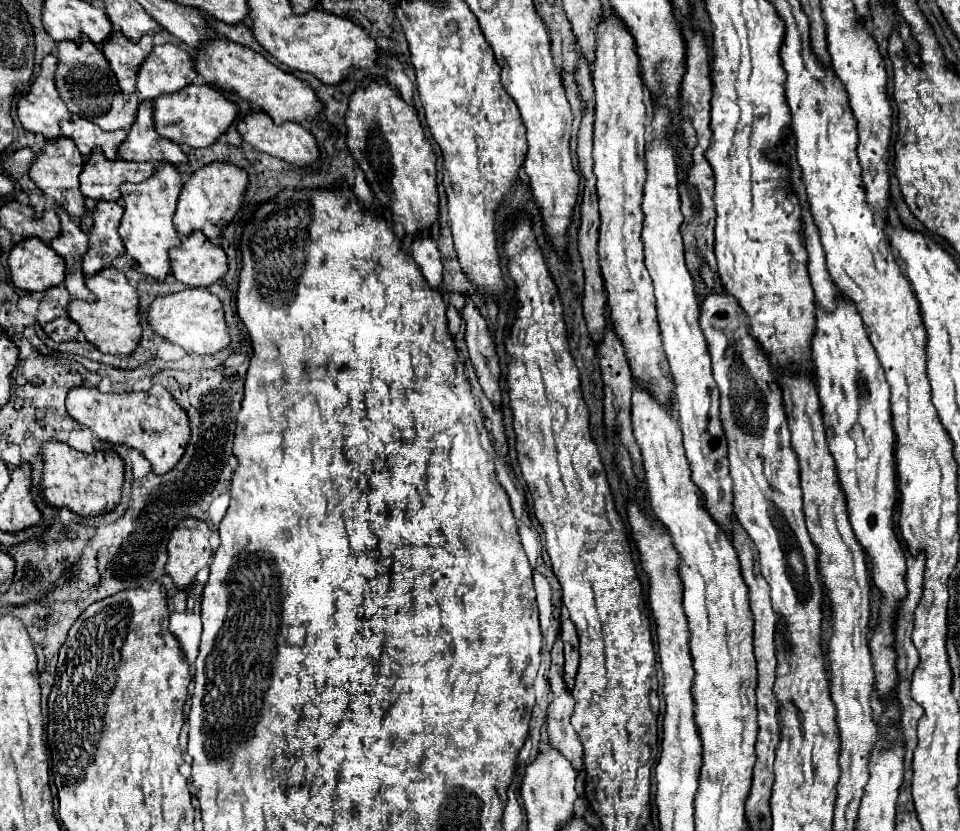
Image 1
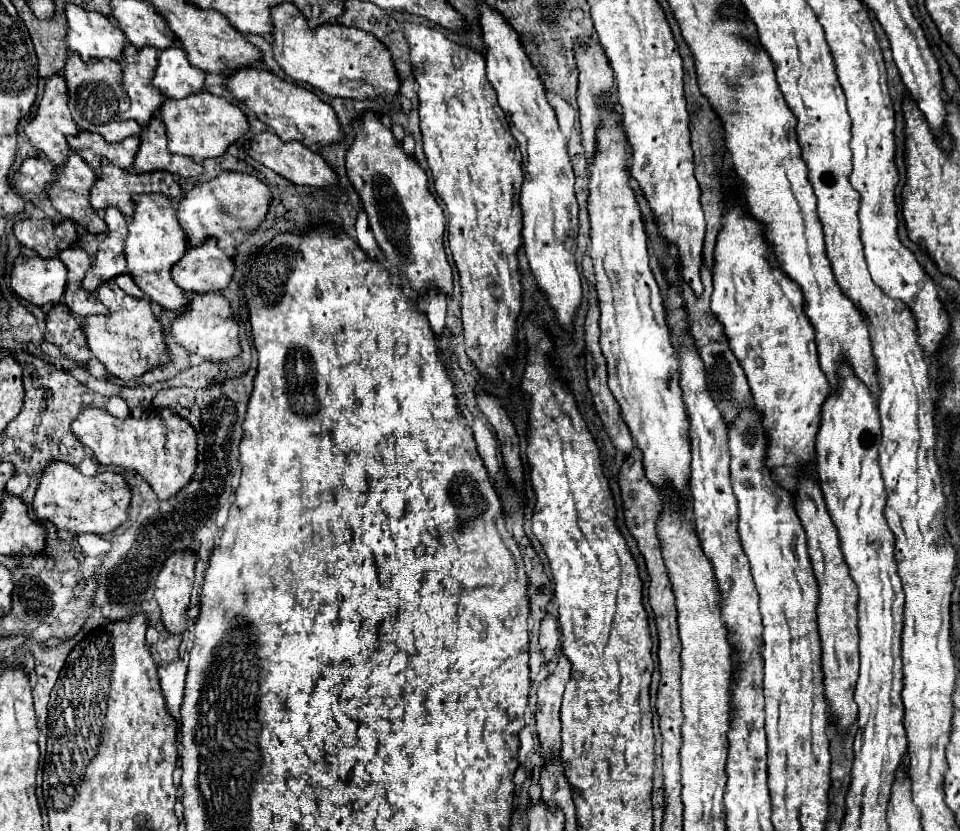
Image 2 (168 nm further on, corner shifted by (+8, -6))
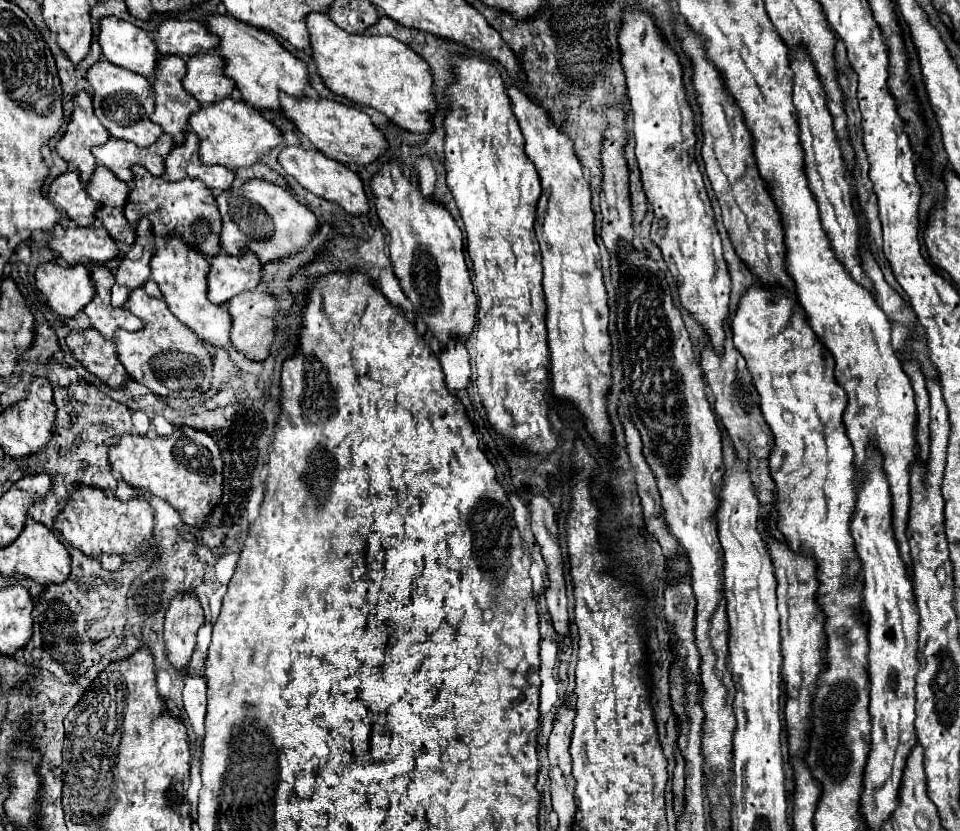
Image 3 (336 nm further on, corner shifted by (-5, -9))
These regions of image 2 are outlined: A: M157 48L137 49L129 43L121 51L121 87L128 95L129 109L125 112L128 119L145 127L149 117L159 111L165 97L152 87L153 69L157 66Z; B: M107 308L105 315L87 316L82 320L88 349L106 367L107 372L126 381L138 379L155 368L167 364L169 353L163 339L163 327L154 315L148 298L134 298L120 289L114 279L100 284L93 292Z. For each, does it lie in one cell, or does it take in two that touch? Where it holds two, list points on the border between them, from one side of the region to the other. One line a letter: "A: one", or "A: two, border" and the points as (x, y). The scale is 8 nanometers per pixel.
A: one
B: one

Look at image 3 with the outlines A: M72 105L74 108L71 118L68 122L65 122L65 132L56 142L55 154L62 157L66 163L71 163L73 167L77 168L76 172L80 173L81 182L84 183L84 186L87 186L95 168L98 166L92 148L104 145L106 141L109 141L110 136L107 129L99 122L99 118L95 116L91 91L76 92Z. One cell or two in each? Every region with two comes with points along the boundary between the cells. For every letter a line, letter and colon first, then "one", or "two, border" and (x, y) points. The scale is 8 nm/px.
A: one

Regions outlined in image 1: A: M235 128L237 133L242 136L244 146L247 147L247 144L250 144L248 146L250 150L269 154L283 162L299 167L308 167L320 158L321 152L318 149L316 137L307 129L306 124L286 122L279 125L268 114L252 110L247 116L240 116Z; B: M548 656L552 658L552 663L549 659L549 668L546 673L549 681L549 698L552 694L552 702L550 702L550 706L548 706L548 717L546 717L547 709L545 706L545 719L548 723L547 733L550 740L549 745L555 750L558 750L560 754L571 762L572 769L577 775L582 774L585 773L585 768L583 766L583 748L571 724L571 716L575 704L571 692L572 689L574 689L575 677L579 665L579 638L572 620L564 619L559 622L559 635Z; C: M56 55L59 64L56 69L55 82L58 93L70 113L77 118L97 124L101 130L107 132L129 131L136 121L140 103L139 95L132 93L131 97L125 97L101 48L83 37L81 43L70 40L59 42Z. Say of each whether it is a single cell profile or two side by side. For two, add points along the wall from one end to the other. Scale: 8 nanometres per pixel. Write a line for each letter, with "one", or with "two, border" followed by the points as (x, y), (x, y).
A: one
B: two, border (559, 634), (564, 656), (563, 686), (570, 693)
C: one

